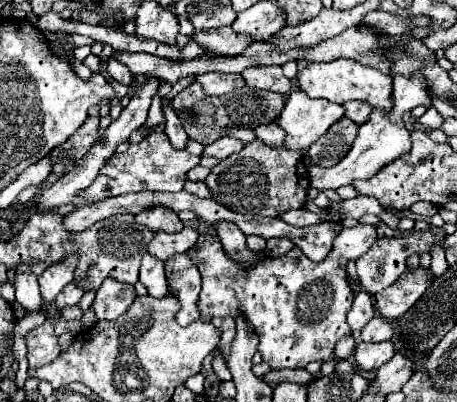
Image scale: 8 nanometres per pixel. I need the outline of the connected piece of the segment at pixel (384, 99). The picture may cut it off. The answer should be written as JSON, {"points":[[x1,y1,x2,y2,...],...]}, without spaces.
{"points":[[335,60,335,62,309,62,297,74,299,88,309,98,327,98,337,104,345,104,347,100,363,100,369,102,373,108,389,110,391,106,391,76,381,74,379,70,361,66,355,60]]}

